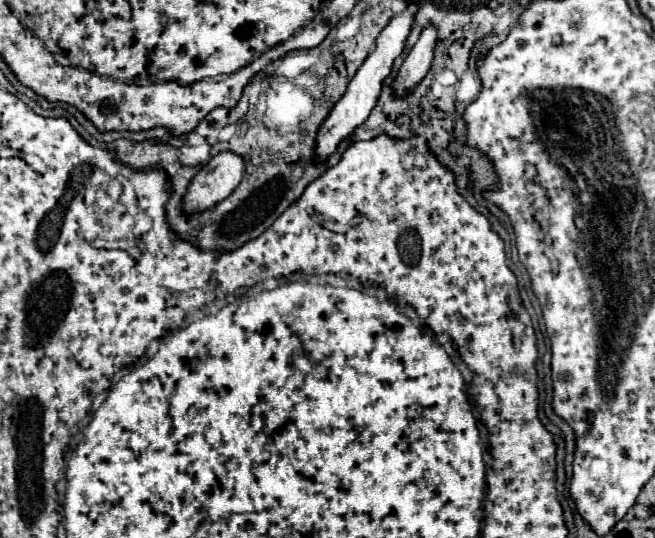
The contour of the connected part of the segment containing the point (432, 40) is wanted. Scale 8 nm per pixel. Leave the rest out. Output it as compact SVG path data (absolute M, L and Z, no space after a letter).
M433 27L423 29L419 41L409 51L409 55L405 57L403 65L399 67L399 71L395 75L395 81L393 81L395 97L409 95L425 79L425 75L431 67L431 61L433 61L435 43L437 43L437 31Z

